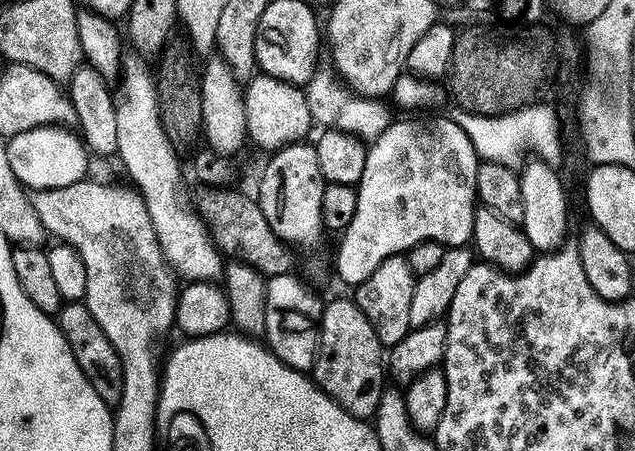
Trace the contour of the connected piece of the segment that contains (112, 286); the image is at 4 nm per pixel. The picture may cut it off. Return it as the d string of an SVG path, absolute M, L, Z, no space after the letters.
M82 180L67 184L63 188L34 190L29 200L39 220L43 220L46 235L53 234L58 243L70 246L83 260L87 268L87 292L83 299L91 316L103 328L103 336L111 338L145 338L145 326L141 326L141 298L153 298L157 286L179 286L174 271L165 260L165 254L159 246L159 240L153 227L153 217L147 212L145 199L132 185L112 186L109 182L89 182Z

